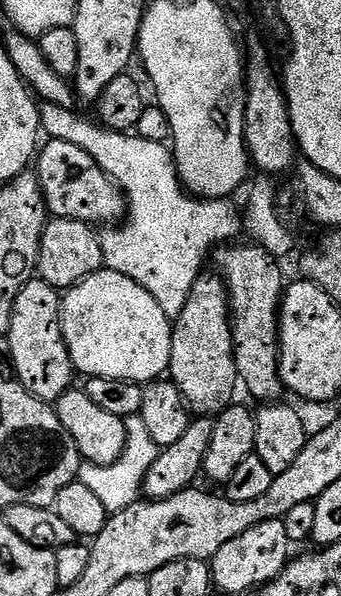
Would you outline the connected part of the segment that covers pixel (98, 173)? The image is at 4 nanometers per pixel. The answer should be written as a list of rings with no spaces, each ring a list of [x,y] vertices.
[[[52,138],[42,143],[37,154],[37,166],[38,162],[37,173],[43,195],[47,197],[48,215],[88,224],[119,224],[126,219],[126,194],[107,176],[101,164],[97,164],[97,160],[93,160],[93,156],[85,152],[85,148],[69,144],[69,140]]]

